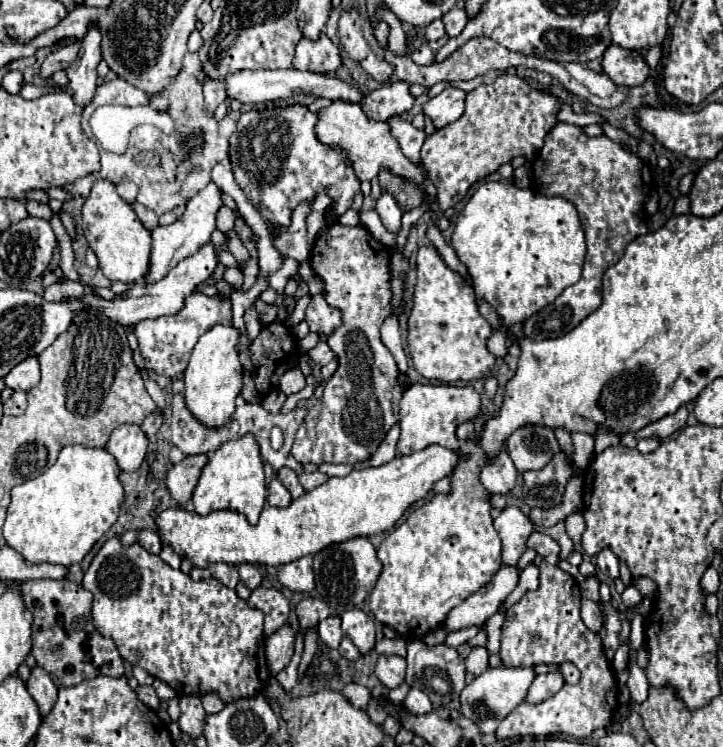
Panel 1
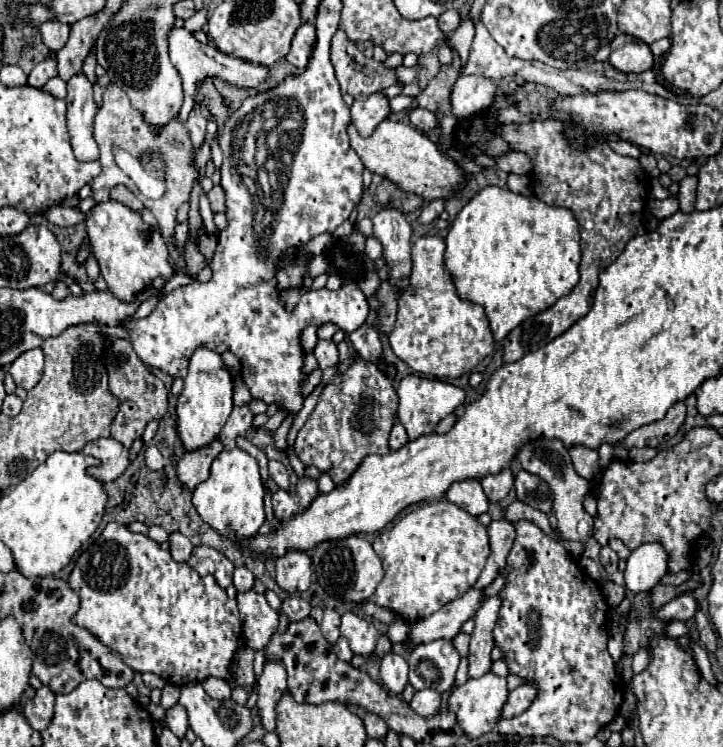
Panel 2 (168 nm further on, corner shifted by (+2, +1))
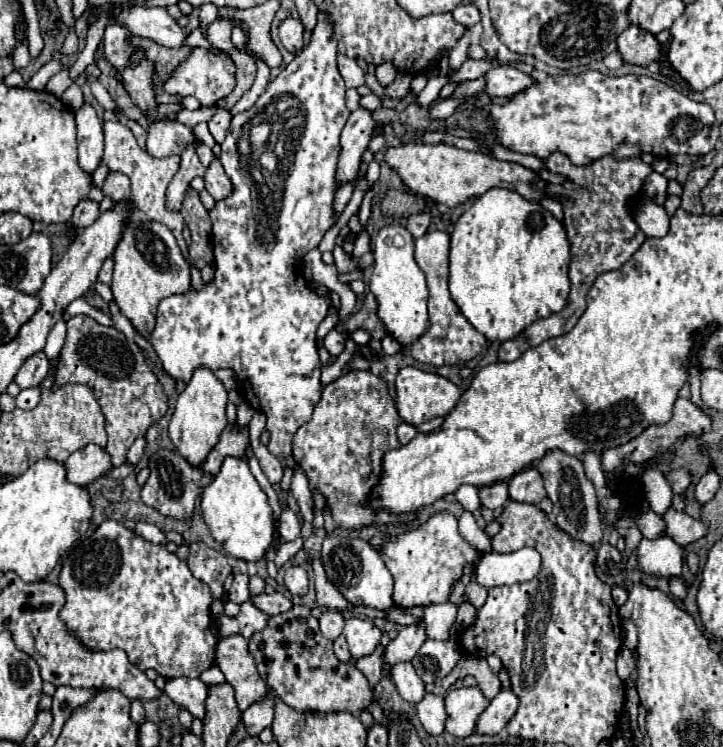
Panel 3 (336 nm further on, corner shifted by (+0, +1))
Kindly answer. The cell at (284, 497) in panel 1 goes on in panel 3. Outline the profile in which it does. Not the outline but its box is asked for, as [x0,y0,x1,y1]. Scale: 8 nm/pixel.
[278,507,302,541]

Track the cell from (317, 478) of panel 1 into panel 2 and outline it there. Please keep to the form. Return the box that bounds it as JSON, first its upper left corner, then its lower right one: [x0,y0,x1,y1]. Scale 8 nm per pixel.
[296,477,318,509]

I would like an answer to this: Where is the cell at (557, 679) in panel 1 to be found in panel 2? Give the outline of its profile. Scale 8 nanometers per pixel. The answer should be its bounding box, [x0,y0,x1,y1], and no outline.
[500,685,536,719]

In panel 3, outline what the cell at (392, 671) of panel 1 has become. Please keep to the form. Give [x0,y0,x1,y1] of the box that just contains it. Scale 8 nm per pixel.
[390,663,426,703]

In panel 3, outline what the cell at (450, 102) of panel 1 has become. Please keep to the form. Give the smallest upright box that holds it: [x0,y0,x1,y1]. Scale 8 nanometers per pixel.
[484,67,534,97]

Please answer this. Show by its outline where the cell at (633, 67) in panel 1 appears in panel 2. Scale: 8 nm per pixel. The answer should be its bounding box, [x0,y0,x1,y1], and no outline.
[610,35,654,73]

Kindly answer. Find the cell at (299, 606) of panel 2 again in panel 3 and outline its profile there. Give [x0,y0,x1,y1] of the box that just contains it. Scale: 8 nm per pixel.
[250,593,294,615]

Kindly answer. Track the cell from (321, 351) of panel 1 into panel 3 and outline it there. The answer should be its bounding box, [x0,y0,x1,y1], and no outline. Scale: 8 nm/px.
[324,329,346,357]

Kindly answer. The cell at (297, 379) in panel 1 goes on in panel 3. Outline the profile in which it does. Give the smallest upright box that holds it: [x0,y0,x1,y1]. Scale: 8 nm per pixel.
[316,309,338,341]

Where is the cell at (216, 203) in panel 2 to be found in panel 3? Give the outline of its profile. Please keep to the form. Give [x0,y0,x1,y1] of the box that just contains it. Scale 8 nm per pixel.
[204,159,232,201]

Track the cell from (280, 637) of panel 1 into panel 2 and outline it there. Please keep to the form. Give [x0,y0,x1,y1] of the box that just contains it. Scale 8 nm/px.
[258,663,286,731]

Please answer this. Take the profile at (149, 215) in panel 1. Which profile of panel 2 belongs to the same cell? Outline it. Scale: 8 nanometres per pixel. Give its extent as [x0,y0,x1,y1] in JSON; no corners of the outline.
[110,185,144,211]

